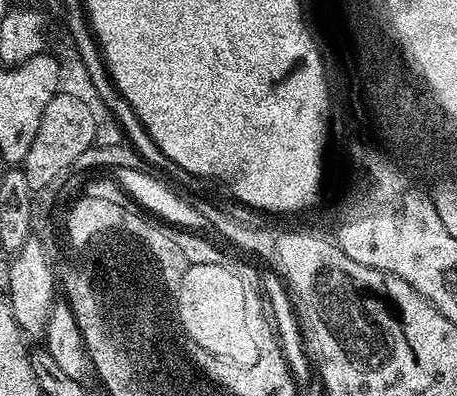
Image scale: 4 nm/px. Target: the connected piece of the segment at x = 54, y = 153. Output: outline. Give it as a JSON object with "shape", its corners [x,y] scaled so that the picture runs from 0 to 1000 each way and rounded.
{"shape":[[[127,230],[125,242],[103,258],[103,278],[94,278],[94,298],[85,298],[77,359],[68,359],[68,379],[50,417],[59,470],[74,480],[118,457],[184,381],[206,371],[214,285],[204,285],[201,268],[182,245],[142,230]]]}

